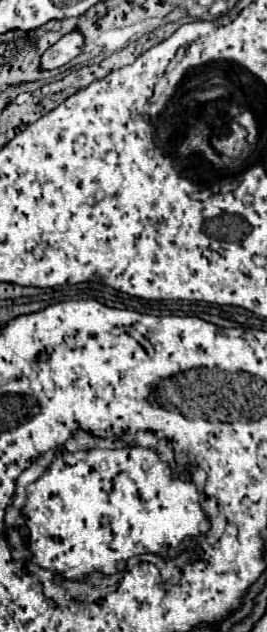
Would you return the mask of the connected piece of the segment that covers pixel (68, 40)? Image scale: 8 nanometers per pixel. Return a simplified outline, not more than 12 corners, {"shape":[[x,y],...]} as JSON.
{"shape":[[80,31],[64,35],[42,55],[42,69],[70,63],[84,47]]}

